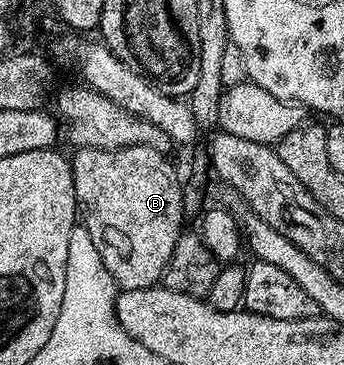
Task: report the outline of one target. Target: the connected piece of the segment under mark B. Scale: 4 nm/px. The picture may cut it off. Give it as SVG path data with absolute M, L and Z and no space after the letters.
M150 144L141 146L125 146L124 148L89 148L80 147L76 156L70 157L75 202L82 227L89 230L89 238L93 238L93 246L97 246L97 254L101 254L101 262L105 262L105 270L114 278L122 291L145 290L156 287L159 280L171 267L175 256L175 248L184 231L183 220L183 184L181 176L163 157L160 149Z

